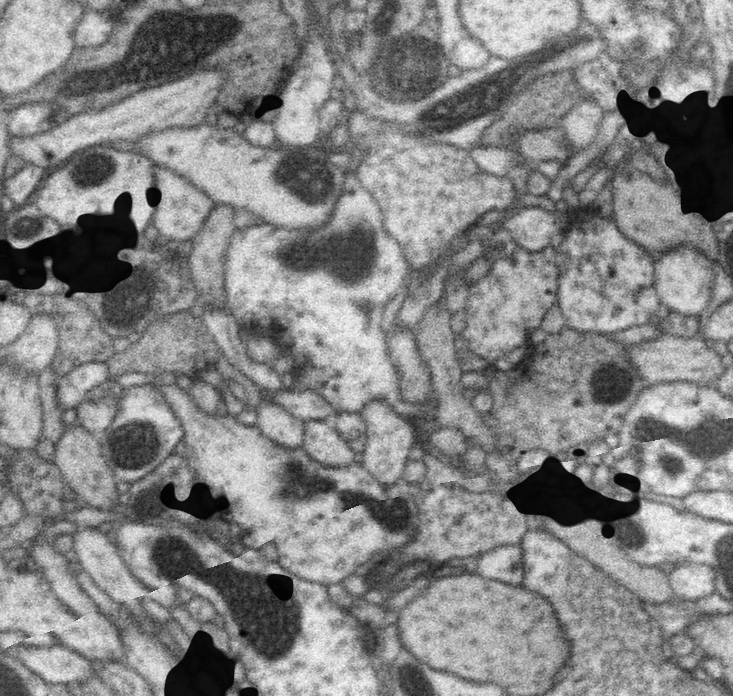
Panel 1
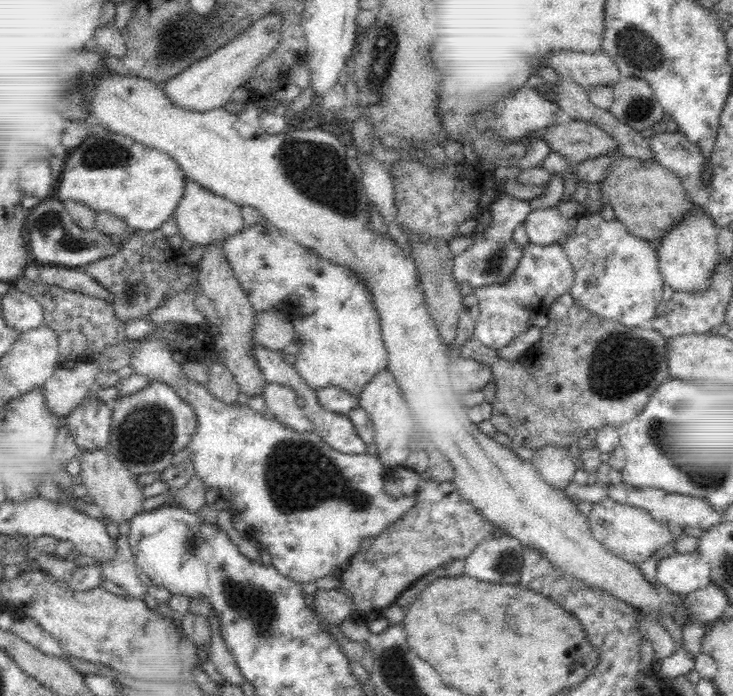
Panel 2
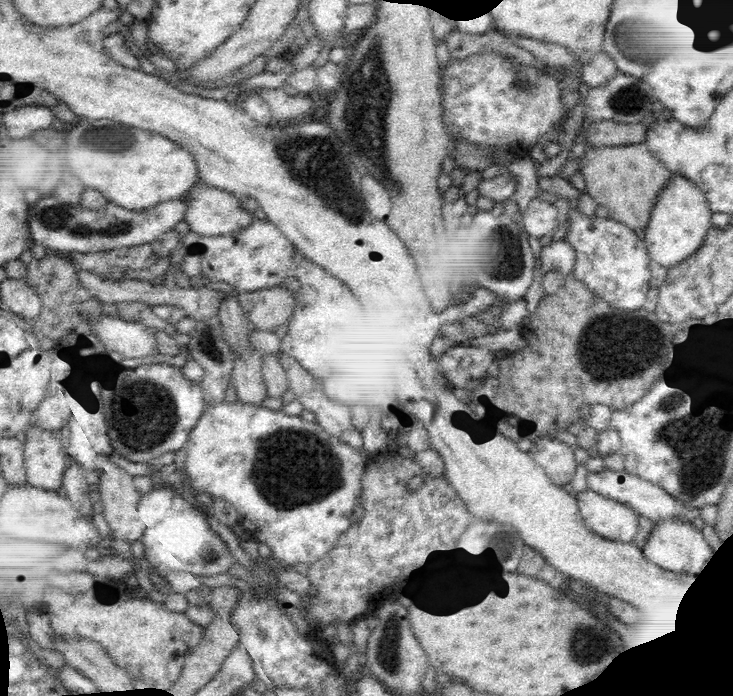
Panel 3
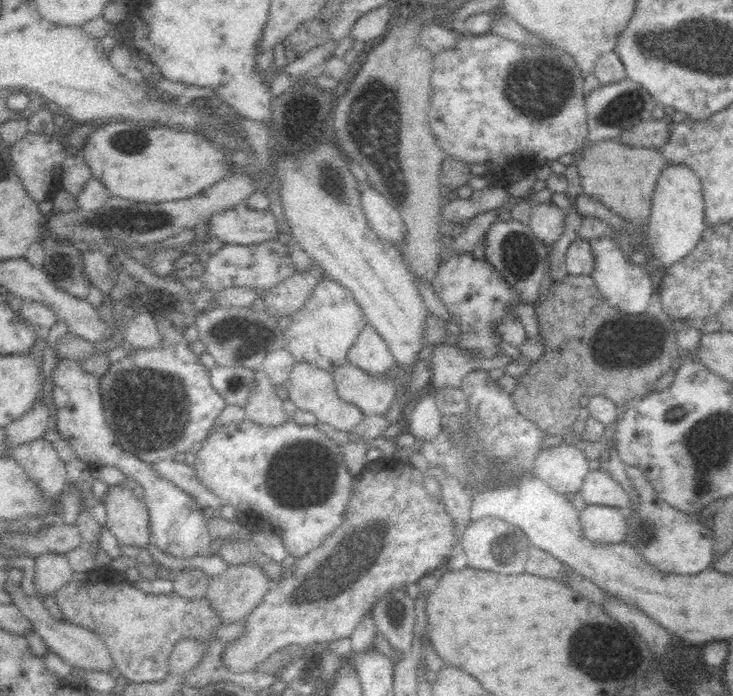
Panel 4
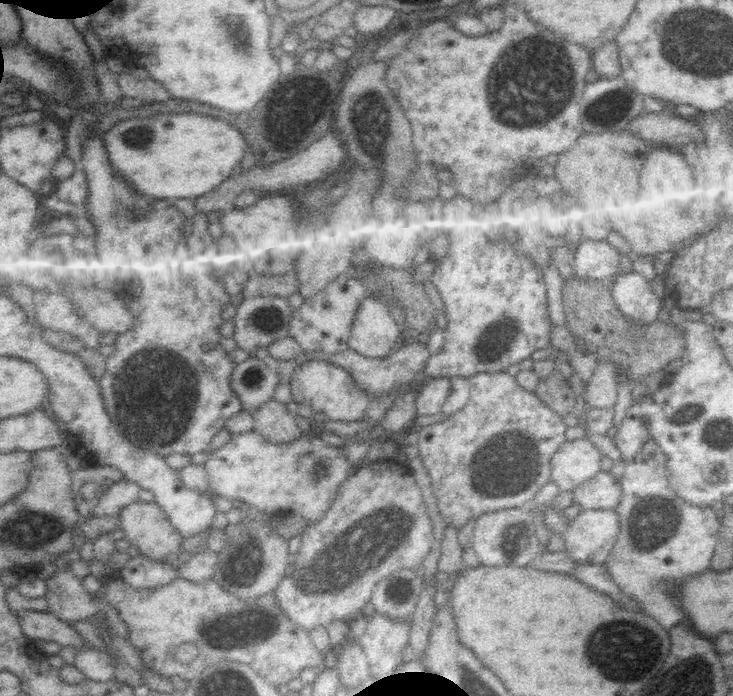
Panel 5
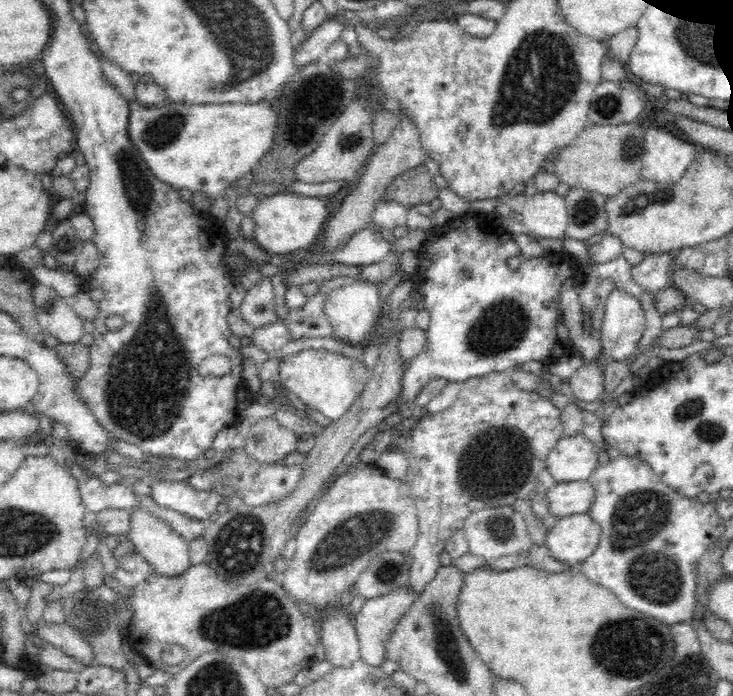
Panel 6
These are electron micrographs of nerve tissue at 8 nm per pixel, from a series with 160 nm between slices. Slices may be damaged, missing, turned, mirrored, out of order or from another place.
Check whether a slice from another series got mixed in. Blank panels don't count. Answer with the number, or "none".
none

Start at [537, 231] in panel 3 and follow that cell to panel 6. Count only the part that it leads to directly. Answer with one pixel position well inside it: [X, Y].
[545, 213]

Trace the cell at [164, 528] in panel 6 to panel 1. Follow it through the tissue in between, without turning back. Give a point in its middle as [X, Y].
[80, 456]

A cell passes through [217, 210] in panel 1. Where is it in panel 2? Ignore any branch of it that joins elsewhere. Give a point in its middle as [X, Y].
[216, 279]

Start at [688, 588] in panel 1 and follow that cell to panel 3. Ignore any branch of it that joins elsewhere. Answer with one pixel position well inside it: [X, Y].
[674, 546]

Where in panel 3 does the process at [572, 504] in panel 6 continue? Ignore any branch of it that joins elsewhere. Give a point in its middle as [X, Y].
[649, 501]

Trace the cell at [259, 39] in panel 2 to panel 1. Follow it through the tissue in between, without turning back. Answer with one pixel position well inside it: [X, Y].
[187, 102]

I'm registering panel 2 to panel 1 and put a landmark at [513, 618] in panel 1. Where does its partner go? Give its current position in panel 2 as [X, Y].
[503, 621]

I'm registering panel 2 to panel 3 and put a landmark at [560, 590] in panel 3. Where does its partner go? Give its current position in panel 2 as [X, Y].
[566, 597]

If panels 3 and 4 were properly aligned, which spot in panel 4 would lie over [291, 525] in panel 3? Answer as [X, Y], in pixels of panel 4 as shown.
[297, 532]

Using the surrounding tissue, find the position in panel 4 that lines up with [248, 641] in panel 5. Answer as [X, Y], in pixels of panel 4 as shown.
[240, 642]

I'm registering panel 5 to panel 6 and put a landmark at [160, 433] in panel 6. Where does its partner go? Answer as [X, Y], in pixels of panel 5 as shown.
[168, 432]

